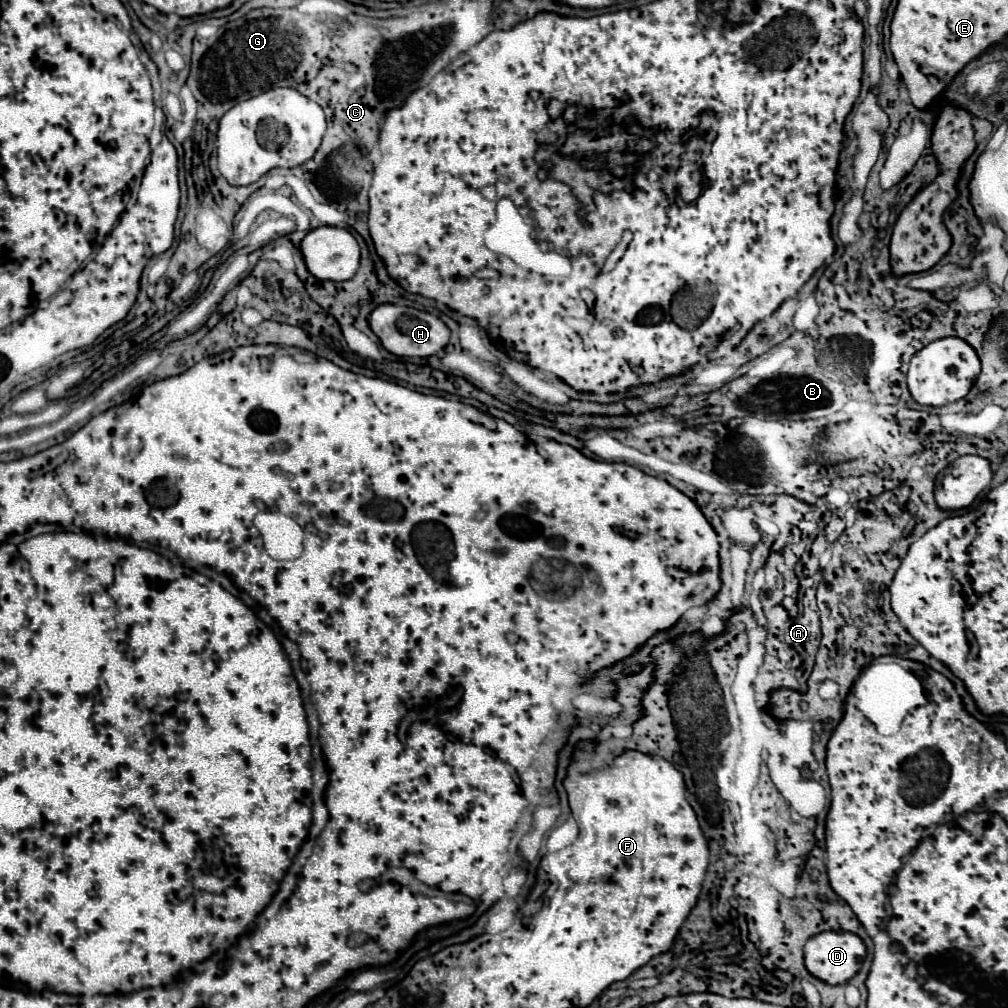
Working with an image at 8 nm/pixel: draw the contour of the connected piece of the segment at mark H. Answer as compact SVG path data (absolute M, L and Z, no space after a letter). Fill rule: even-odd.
M379 305L369 315L369 327L379 337L381 345L399 357L431 357L437 351L441 351L449 341L449 329L447 325L425 311L413 309L413 307L401 307L401 305Z

